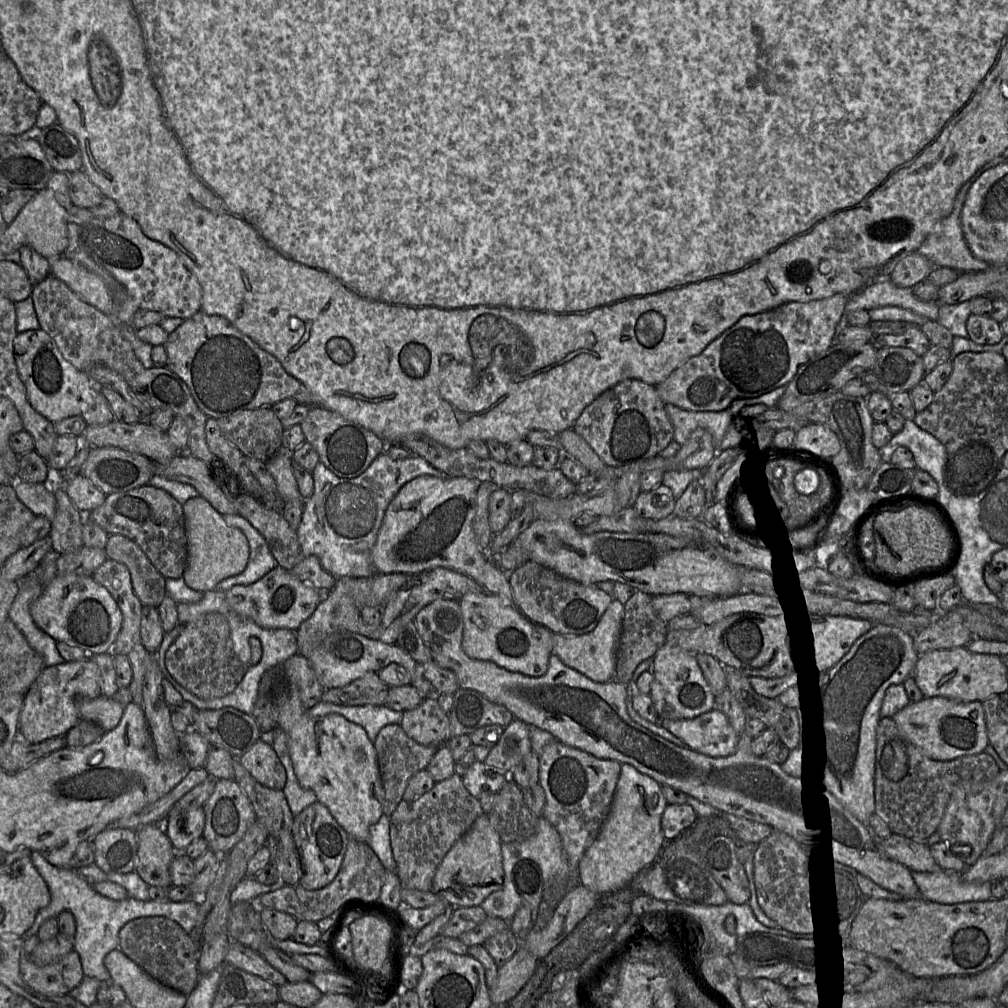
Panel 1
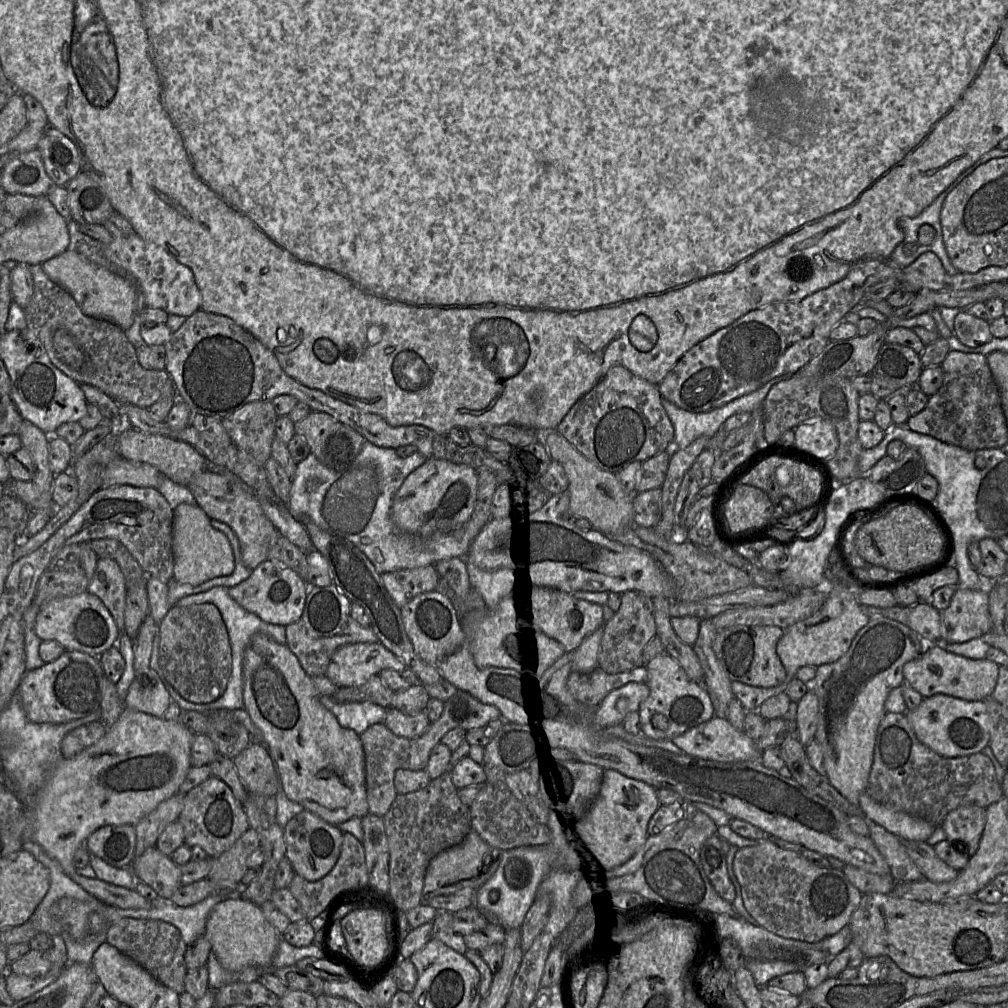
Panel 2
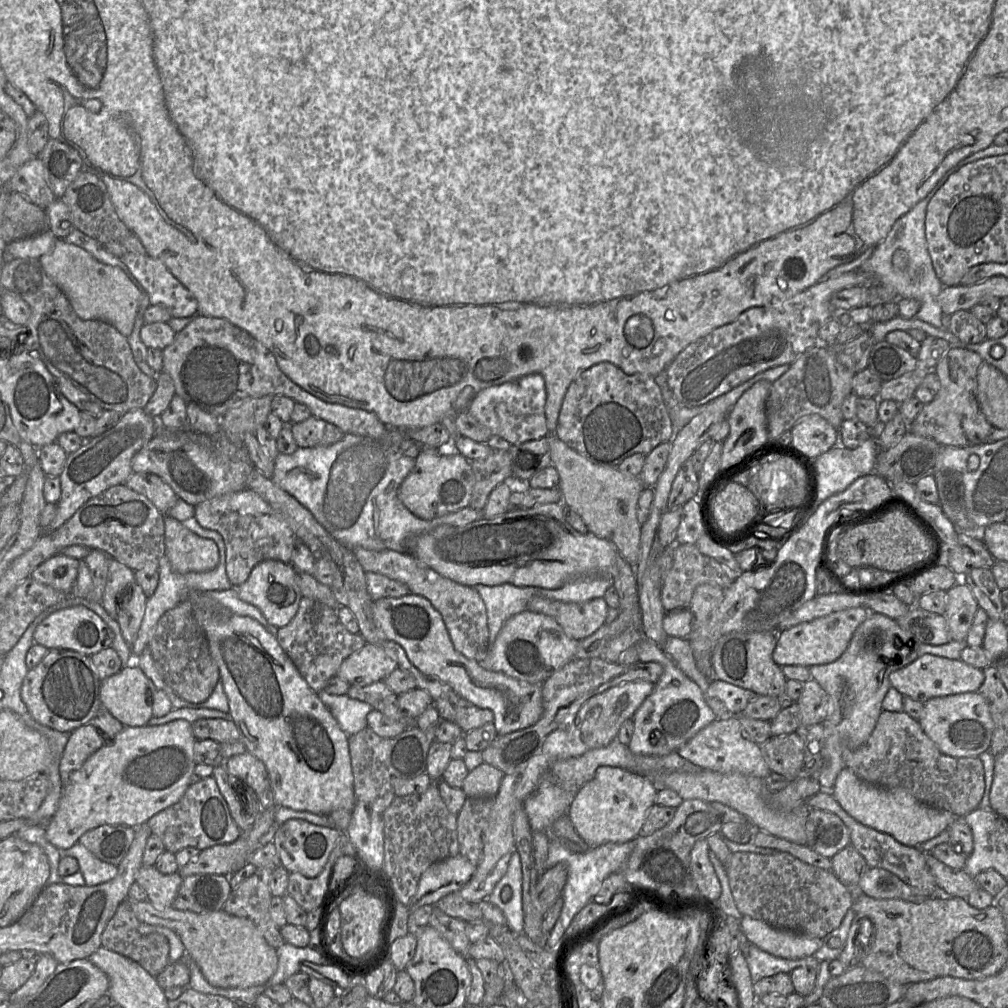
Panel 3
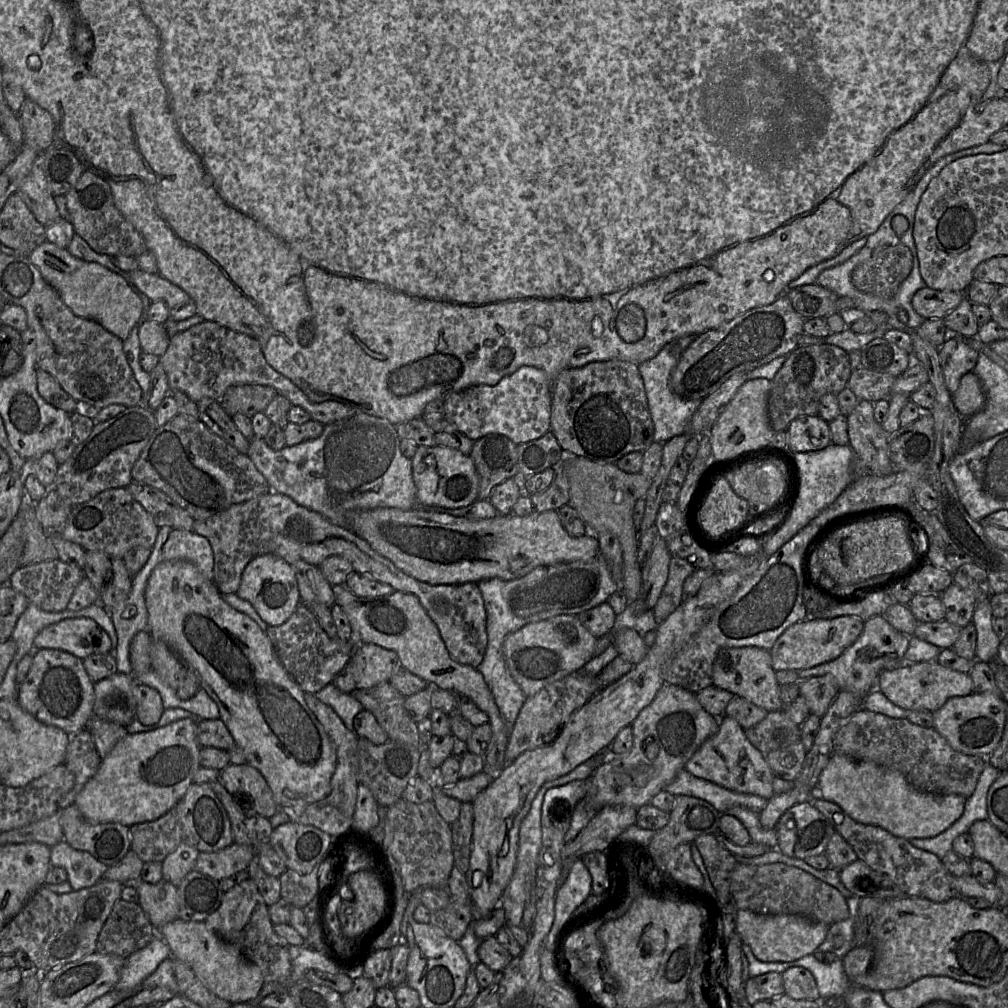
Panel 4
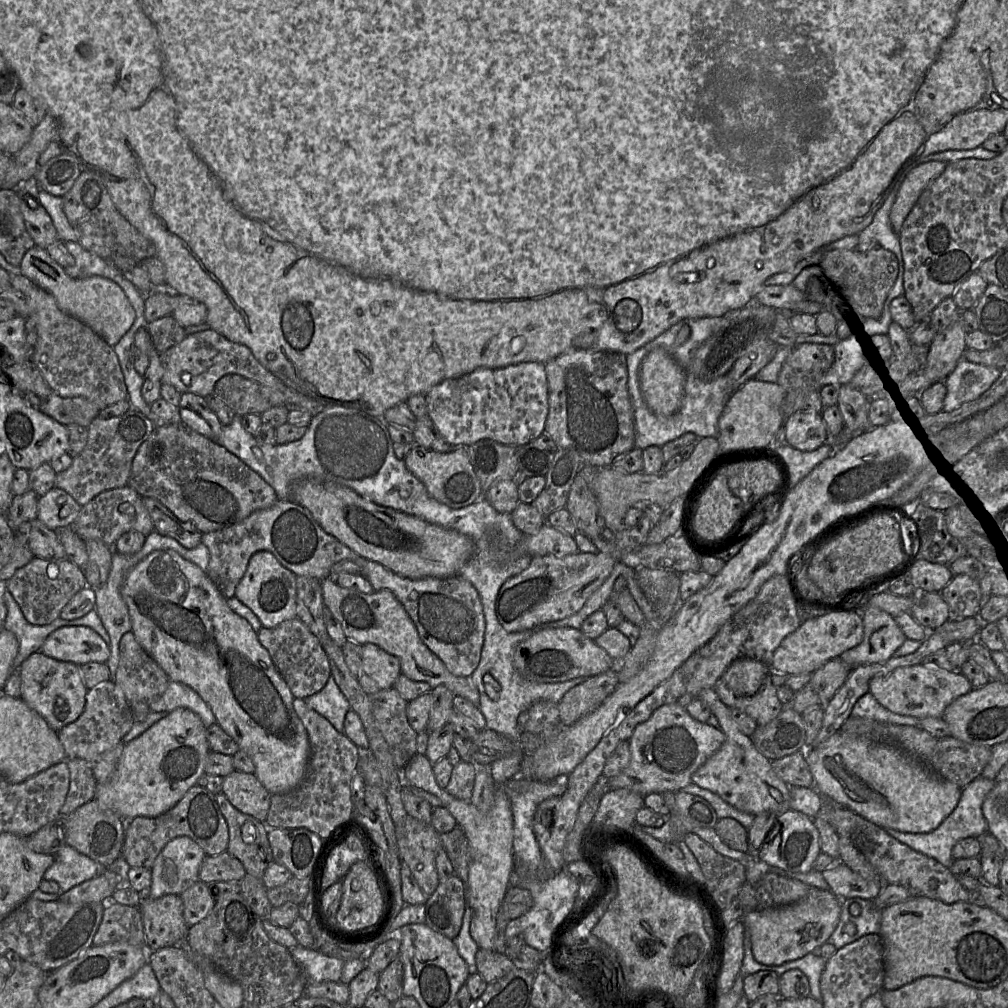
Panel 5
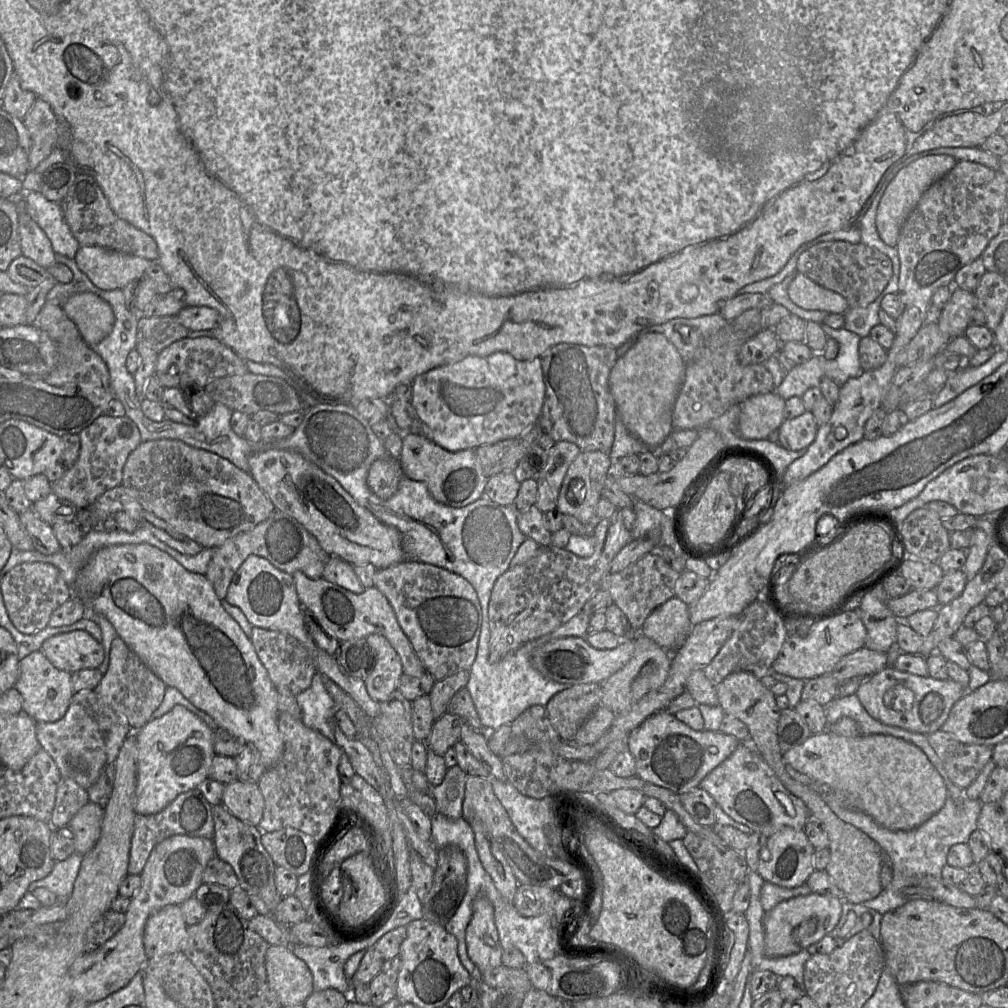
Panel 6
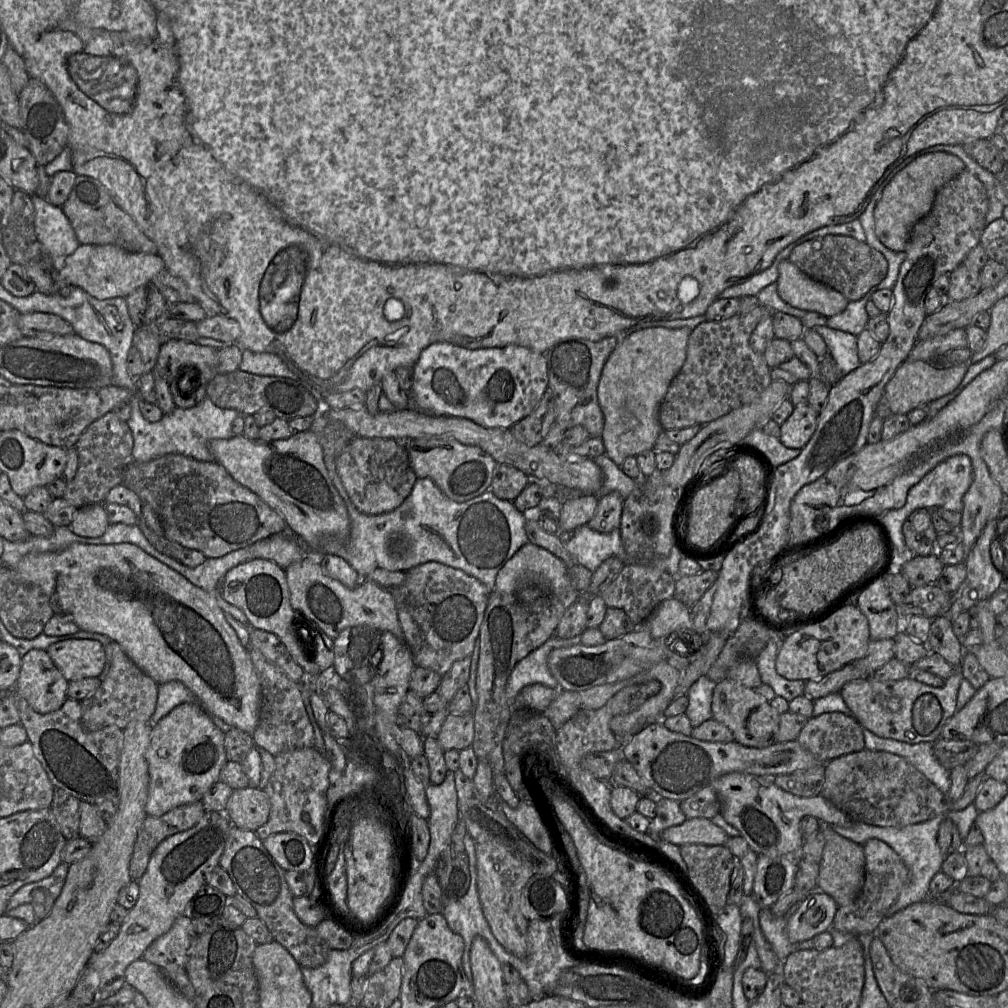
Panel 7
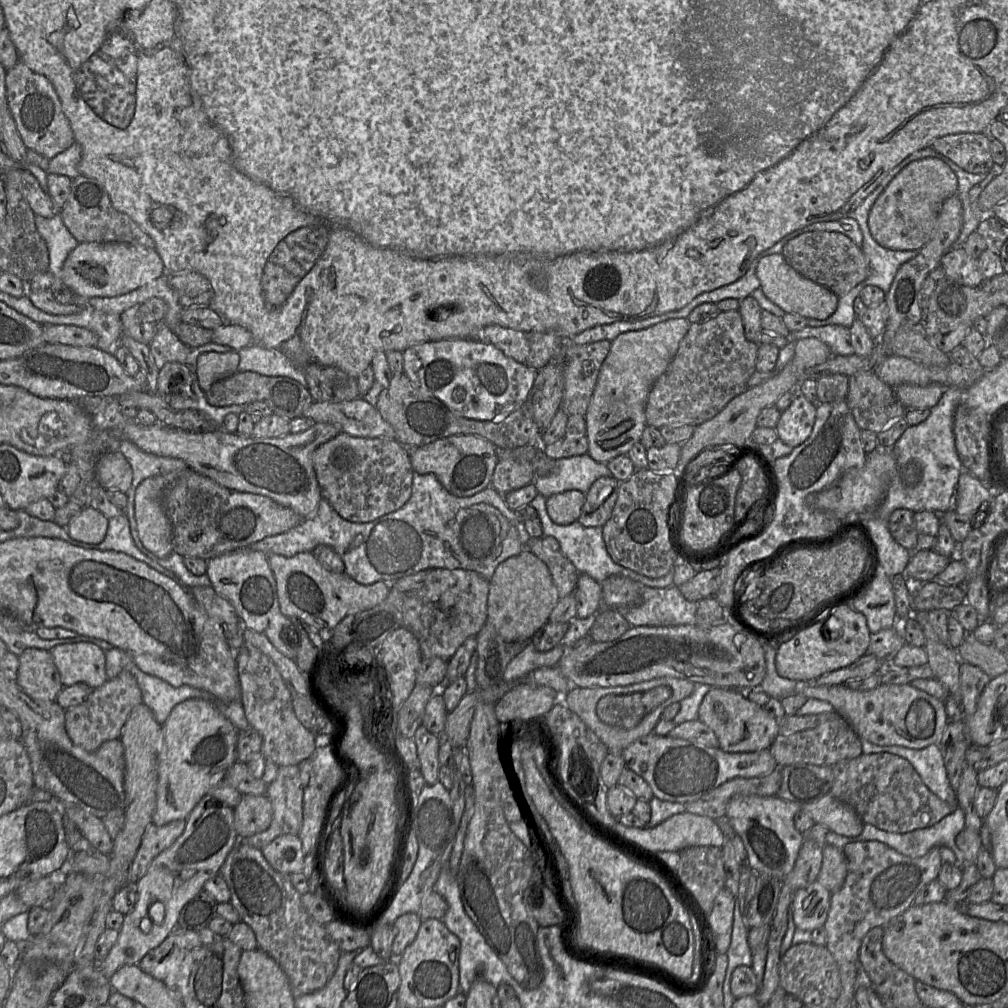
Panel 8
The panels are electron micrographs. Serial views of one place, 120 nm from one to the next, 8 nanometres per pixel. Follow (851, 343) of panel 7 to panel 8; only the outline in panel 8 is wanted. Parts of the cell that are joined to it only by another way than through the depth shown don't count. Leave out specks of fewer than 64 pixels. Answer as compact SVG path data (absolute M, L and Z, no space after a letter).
M806 326L802 330L790 333L790 339L795 341L810 337L824 342L830 348L832 355L849 356L855 354L851 345L850 329L845 326Z

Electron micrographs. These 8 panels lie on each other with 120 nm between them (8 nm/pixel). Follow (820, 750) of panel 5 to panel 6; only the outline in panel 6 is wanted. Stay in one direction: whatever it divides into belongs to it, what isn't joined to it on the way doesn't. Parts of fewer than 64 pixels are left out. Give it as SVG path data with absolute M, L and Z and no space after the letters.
M825 730L784 752L782 760L822 787L847 791L859 800L859 811L891 831L921 826L943 808L948 797L945 781L927 755L916 745L890 735L849 738Z

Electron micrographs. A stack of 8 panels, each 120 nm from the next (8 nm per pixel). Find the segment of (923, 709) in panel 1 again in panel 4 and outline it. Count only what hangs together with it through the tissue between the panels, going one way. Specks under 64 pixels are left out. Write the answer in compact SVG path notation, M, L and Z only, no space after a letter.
M973 692L967 696L949 698L932 715L933 728L946 739L954 750L987 758L995 750L1003 735L1007 704L997 694Z

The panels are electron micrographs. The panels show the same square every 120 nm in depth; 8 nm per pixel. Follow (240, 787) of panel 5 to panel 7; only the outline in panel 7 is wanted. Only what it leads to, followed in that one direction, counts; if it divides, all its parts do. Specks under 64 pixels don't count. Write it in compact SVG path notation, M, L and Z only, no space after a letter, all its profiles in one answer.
M248 786L235 789L228 800L225 814L232 825L243 830L256 831L269 818L269 797L261 788Z

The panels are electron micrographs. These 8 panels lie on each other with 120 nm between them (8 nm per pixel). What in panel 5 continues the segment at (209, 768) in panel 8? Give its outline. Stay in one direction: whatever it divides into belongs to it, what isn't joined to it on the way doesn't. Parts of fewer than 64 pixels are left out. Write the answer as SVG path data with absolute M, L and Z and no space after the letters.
M177 708L168 712L141 735L124 745L113 774L103 783L97 783L95 800L102 808L129 821L138 816L158 817L173 808L205 773L206 758L210 752L203 722L189 709Z

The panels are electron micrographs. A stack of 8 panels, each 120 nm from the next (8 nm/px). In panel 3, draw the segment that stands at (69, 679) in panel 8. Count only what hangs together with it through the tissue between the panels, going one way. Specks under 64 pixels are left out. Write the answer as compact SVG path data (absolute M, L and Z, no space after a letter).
M74 606L52 612L35 629L34 643L49 650L53 648L70 649L86 656L111 647L114 633L104 620L85 606Z

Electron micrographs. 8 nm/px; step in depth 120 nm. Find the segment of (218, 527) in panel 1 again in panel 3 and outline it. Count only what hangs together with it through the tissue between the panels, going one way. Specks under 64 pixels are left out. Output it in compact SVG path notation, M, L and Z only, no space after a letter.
M171 516L165 517L164 526L165 552L175 572L208 571L219 564L220 554L214 541L198 536Z

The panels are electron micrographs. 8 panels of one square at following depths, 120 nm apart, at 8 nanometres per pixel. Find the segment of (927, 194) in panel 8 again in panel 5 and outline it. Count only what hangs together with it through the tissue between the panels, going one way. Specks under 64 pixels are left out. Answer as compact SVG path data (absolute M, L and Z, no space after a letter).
M928 161L912 167L902 181L890 210L890 222L895 233L900 233L906 217L924 189L945 170L947 163Z

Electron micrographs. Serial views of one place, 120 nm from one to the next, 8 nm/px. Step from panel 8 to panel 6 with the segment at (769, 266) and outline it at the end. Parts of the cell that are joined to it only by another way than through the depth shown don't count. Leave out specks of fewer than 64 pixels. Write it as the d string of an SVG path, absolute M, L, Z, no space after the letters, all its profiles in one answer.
M797 270L795 273L795 278L788 287L788 296L797 306L832 314L843 314L849 309L842 295L819 285Z

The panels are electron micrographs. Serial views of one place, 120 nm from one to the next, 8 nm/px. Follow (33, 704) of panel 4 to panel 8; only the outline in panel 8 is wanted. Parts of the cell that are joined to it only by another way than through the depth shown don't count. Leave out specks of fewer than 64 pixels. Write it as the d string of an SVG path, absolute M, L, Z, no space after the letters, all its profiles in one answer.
M27 648L18 657L19 688L34 700L55 701L63 684L50 651Z

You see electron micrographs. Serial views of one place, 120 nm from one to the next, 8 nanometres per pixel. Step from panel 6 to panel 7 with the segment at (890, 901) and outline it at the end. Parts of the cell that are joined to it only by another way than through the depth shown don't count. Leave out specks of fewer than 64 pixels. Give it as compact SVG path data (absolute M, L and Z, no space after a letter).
M972 803L963 810L950 811L946 814L937 815L927 821L904 827L880 827L861 822L853 822L849 827L834 827L833 829L839 835L860 845L863 845L870 839L883 841L898 854L907 866L909 869L909 882L903 888L895 903L888 910L888 916L892 916L911 904L927 899L930 882L938 872L941 872L941 867L946 857L946 855L941 852L937 843L940 824L945 819L952 820L958 829L960 837L966 839L969 830L975 824L978 814L979 811Z

